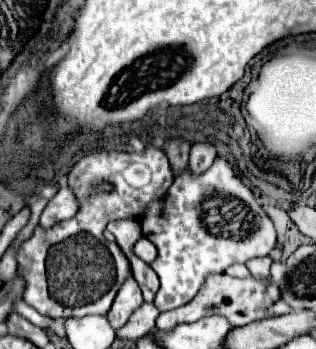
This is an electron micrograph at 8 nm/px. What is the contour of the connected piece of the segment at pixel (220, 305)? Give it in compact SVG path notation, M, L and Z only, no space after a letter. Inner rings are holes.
M218 274L218 276L210 276L210 280L206 280L202 292L198 292L198 296L194 300L190 300L188 304L184 304L182 308L176 308L176 310L168 310L168 312L162 312L156 320L156 326L158 330L162 332L170 332L174 330L178 324L188 324L188 322L196 322L204 316L212 316L212 314L218 314L218 316L224 316L230 320L230 324L236 324L236 326L246 326L250 322L256 322L256 320L262 320L262 318L268 318L272 316L270 310L274 306L276 298L270 296L268 292L268 284L262 280L262 278L256 278L256 276L248 276L244 280L240 278L232 278L228 274Z

